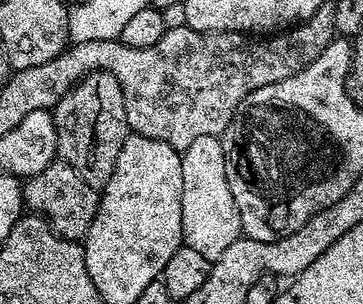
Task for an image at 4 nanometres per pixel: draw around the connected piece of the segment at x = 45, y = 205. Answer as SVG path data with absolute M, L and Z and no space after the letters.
M54 162L46 166L38 174L27 177L23 181L24 208L29 213L38 215L47 222L54 231L68 240L83 241L90 230L90 222L94 222L94 214L100 205L100 192L82 182L80 175L66 163Z

